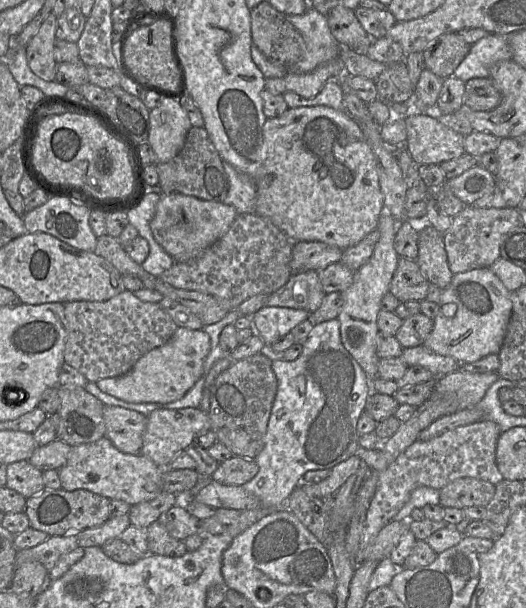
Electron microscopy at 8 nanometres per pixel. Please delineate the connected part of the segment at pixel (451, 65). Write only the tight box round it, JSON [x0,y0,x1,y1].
[422,33,471,79]

